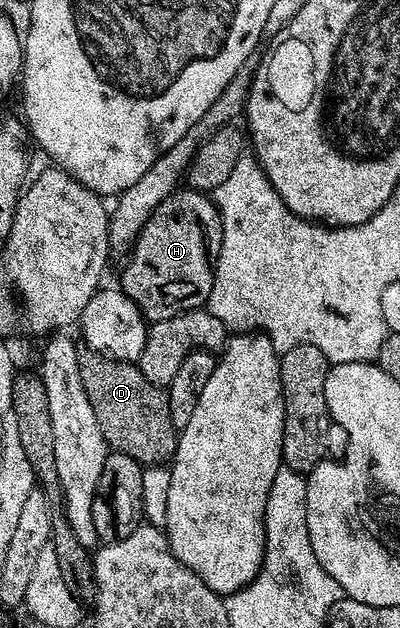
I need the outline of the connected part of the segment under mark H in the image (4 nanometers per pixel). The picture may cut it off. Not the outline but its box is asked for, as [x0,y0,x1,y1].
[119,188,222,323]

